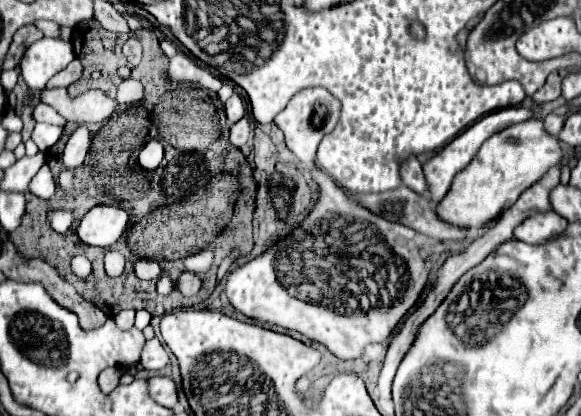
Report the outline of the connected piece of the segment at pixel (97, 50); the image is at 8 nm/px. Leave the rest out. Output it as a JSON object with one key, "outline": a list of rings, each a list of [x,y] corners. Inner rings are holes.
{"outline":[[[96,20],[82,22],[72,32],[72,46],[76,52],[76,58],[84,64],[84,72],[100,70],[100,72],[116,72],[118,66],[122,66],[122,44],[130,38],[130,34],[110,34],[106,32]],[[102,38],[116,40],[114,50],[104,50]]]}

